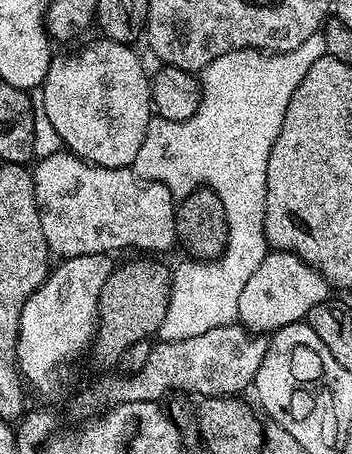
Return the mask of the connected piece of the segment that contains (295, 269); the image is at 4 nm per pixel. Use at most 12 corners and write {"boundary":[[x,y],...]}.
{"boundary":[[270,250],[239,293],[250,333],[308,320],[331,288],[291,251]]}

